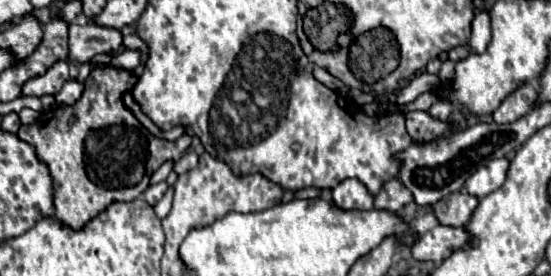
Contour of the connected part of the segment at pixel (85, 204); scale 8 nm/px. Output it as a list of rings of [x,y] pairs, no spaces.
[[[98,64],[86,78],[82,98],[72,106],[54,106],[30,126],[20,126],[18,136],[36,148],[54,180],[56,218],[74,228],[84,228],[112,202],[130,202],[144,194],[150,176],[162,162],[176,162],[190,148],[192,138],[182,134],[176,142],[152,136],[124,106],[122,96],[134,86],[136,76],[126,70]]]

